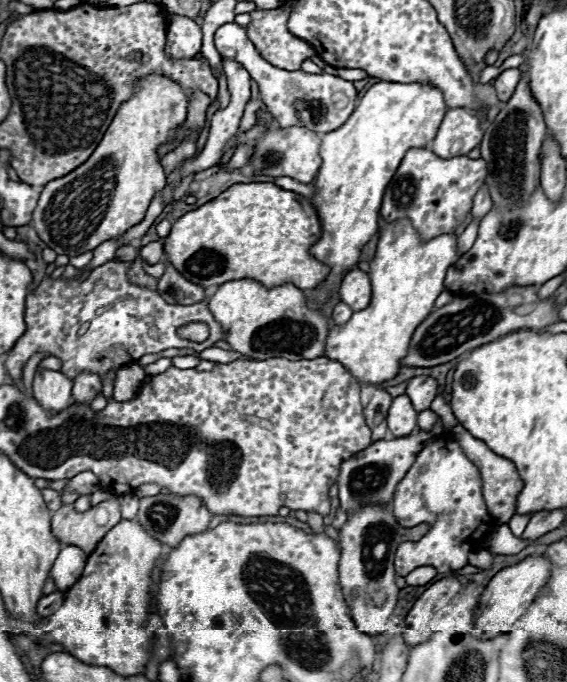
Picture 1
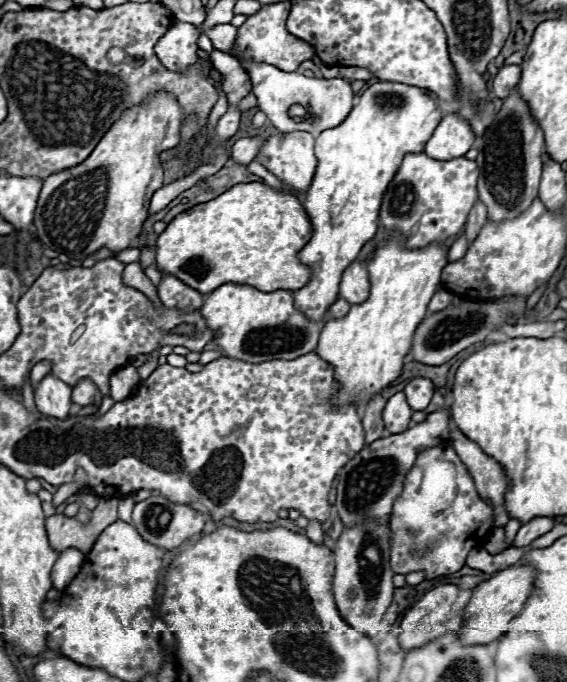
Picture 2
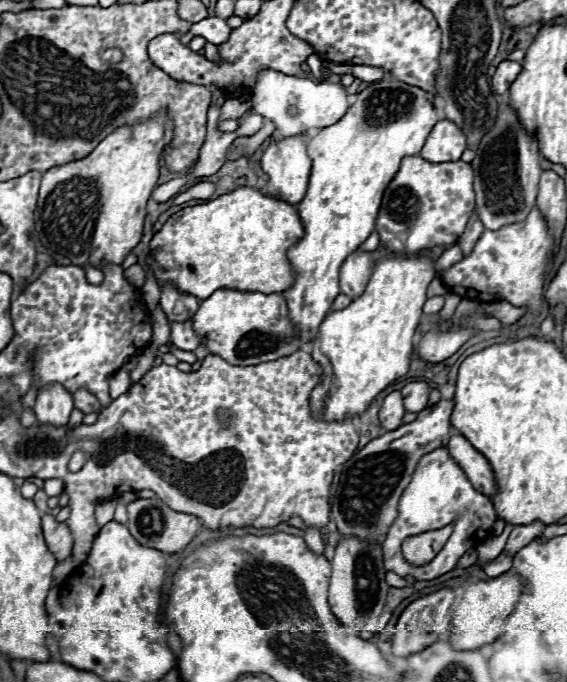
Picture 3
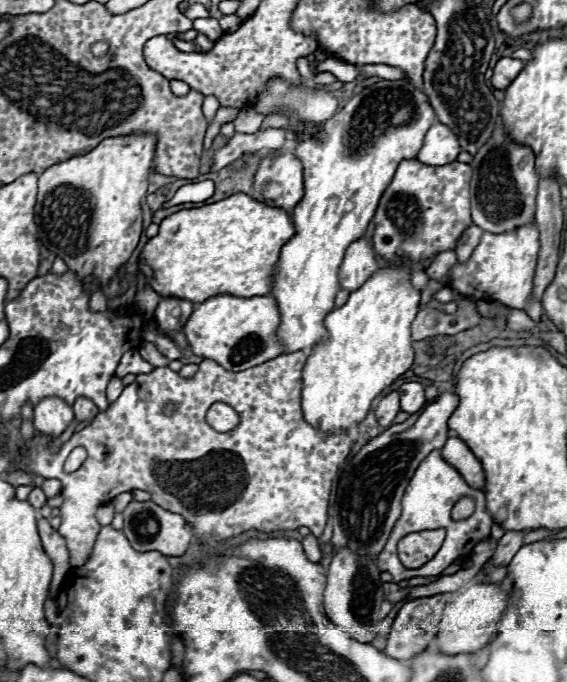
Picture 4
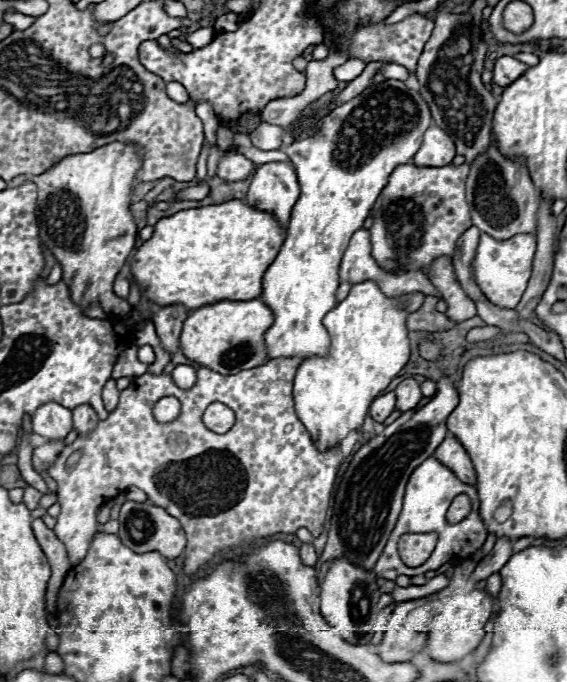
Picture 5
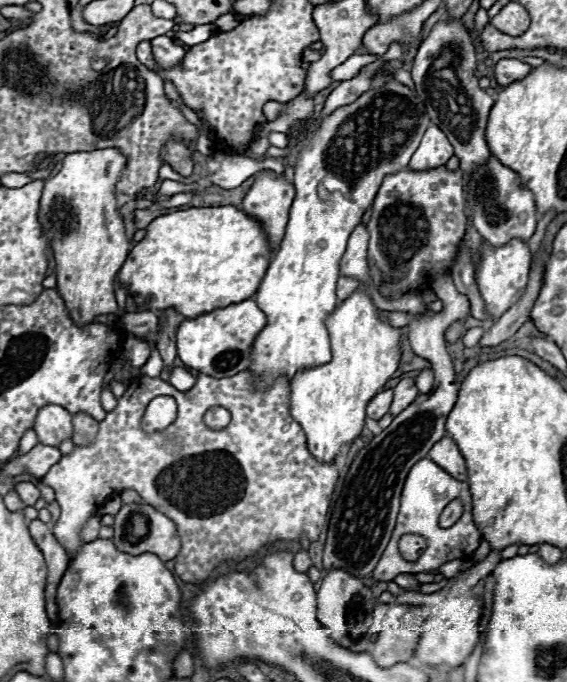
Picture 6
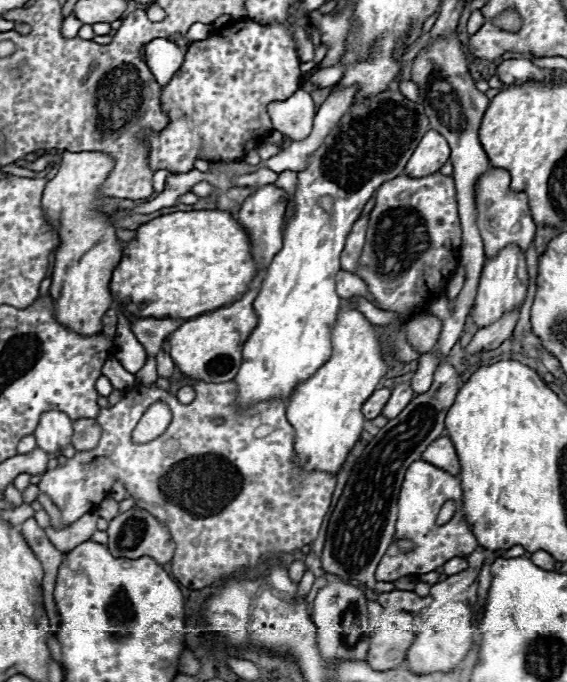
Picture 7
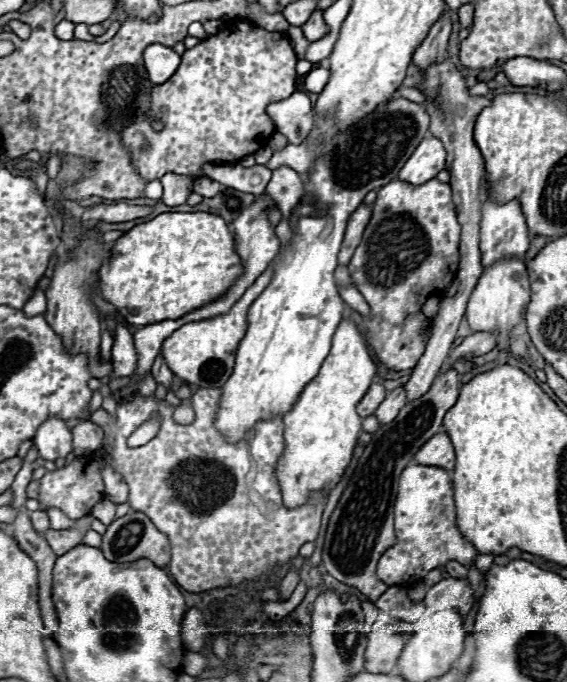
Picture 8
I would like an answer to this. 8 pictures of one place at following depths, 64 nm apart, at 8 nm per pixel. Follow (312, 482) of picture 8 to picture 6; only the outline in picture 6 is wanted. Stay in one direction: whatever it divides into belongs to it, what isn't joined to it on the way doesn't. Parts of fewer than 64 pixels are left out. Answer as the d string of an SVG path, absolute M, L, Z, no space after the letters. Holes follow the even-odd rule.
M362 290L346 298L328 316L326 326L332 340L332 360L294 376L290 384L290 416L302 426L308 452L318 462L332 464L338 460L342 446L360 436L366 404L398 368L402 332L378 320L378 308Z

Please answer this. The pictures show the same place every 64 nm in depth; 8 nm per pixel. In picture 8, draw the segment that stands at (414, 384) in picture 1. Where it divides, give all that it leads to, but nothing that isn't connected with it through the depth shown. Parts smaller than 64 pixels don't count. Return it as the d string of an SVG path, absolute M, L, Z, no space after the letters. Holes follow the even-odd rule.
M396 388L396 390L392 390L392 392L386 394L384 402L376 408L374 416L378 418L380 424L392 422L392 420L398 416L398 412L400 412L400 408L402 408L404 404L406 404L406 394L404 394L402 388Z

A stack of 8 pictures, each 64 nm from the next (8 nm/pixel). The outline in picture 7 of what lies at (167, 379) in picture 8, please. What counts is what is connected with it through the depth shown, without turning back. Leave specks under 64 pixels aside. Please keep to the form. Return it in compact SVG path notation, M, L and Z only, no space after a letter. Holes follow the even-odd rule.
M168 340L162 344L162 350L156 356L156 372L158 372L158 378L168 378L168 380L174 374L174 364L168 354Z

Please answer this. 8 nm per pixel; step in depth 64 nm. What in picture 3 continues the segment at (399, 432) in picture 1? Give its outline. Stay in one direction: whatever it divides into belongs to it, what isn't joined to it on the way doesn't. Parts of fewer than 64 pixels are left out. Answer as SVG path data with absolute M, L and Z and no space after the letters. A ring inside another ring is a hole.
M396 390L384 398L380 412L378 412L378 418L380 418L380 424L384 430L396 430L402 424L400 420L404 414L406 414L406 410L402 404L402 394Z

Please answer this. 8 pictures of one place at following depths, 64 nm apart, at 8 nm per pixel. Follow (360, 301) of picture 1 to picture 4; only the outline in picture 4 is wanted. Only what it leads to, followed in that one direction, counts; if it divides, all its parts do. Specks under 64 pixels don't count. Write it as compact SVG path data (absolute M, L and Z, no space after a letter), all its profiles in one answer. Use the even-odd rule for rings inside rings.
M360 236L358 240L354 240L342 260L340 266L340 284L346 290L356 290L358 286L362 286L362 282L366 282L366 278L374 276L380 270L380 264L374 256L374 250L368 242L368 236Z

